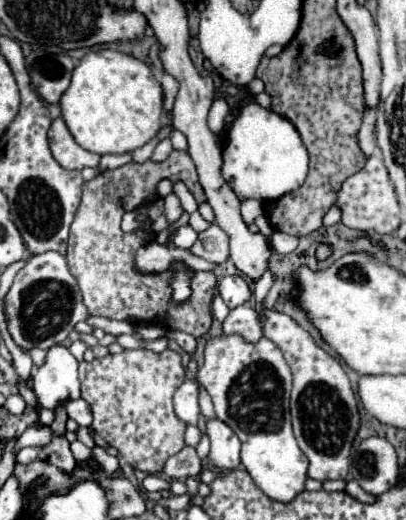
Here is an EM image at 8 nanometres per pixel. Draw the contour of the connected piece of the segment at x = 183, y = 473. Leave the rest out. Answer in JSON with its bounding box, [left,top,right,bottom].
[163,447,201,479]

